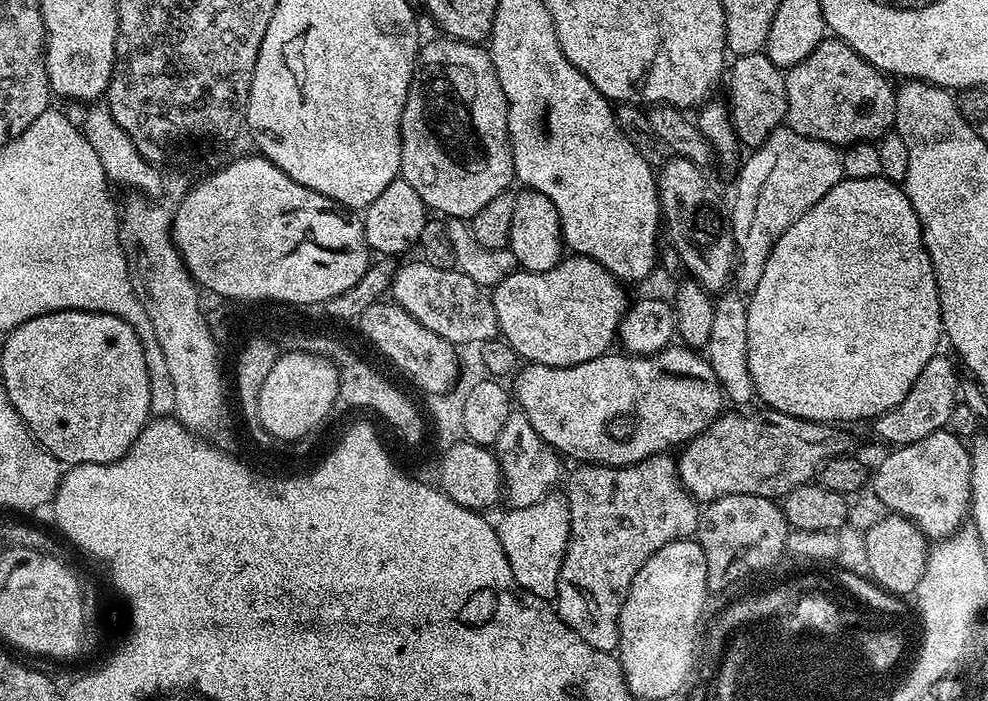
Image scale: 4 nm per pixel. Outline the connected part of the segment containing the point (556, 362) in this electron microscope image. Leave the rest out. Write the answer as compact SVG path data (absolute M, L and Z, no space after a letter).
M568 254L558 266L550 270L512 272L501 284L491 289L490 295L494 302L494 314L498 318L500 336L505 344L509 344L525 361L565 368L603 356L611 349L608 348L611 344L617 343L621 319L630 307L630 299L620 288L623 288L621 281L598 262L585 256Z

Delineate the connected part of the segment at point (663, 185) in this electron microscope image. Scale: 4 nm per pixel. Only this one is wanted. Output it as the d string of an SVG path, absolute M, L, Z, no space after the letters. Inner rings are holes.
M669 155L656 172L656 189L660 195L660 215L666 229L666 240L668 236L681 266L707 293L720 294L733 279L738 253L725 205L724 208L720 205L719 194L704 173L705 169L694 162Z

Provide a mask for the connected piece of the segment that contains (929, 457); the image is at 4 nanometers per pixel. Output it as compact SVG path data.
M941 430L934 434L926 434L926 438L918 438L918 442L910 442L891 449L889 456L880 460L870 476L870 489L885 504L889 513L905 516L920 527L920 533L929 541L945 540L952 535L969 515L971 502L970 490L970 458L969 445L949 430Z

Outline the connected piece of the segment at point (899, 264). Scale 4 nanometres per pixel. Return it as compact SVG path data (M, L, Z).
M875 176L875 177L874 177L874 178L862 178L862 179L861 179L861 180L850 180L850 179L847 179L847 178L845 178L845 179L843 179L843 180L840 180L840 181L839 181L839 182L838 182L838 186L834 186L834 187L833 187L833 188L831 188L831 190L830 190L830 191L828 191L828 193L827 193L827 194L826 194L826 195L825 195L825 196L823 196L823 197L822 197L822 198L818 198L818 202L814 202L814 206L810 206L810 210L806 210L806 214L802 214L802 218L798 218L798 222L794 222L794 226L790 226L790 230L786 230L786 234L782 234L782 238L778 238L778 242L774 242L774 250L770 250L770 258L766 258L766 270L762 270L762 279L761 279L761 280L760 280L760 281L758 281L758 286L754 286L754 290L753 290L753 291L752 291L752 292L751 292L751 294L750 294L750 295L749 295L749 296L748 296L748 297L747 297L747 300L746 300L746 303L747 303L747 307L748 307L748 313L747 313L747 314L746 314L746 362L747 362L747 363L748 363L748 366L749 366L749 374L750 374L750 378L751 378L751 379L752 379L752 380L753 380L753 390L754 390L754 392L755 392L755 395L756 395L756 396L757 396L757 397L758 397L758 400L759 400L759 402L760 402L760 400L761 400L761 402L762 402L762 403L764 403L764 404L761 404L761 405L764 405L764 406L767 406L767 407L768 407L768 408L769 408L769 409L771 409L771 411L773 411L773 412L781 412L781 413L782 413L782 414L790 414L790 415L791 415L791 416L793 416L793 417L794 417L794 418L798 418L798 419L799 419L799 420L815 420L815 421L816 421L816 423L817 423L817 424L831 424L831 425L835 425L835 424L836 424L836 423L837 423L837 422L844 422L844 421L840 421L840 420L868 420L868 422L872 422L872 421L875 421L875 419L876 419L876 417L877 417L877 416L881 416L881 414L882 414L882 413L884 413L884 412L889 412L889 410L890 410L890 409L892 409L892 408L893 408L893 407L894 407L894 406L898 406L898 402L902 402L902 398L906 398L906 394L910 394L910 386L914 386L914 378L918 378L918 374L922 374L922 366L926 366L926 362L930 362L930 358L931 358L931 357L932 357L932 356L934 356L934 355L937 355L937 352L938 352L938 349L939 349L939 348L936 348L936 347L938 347L938 346L939 346L939 344L940 344L940 340L941 340L941 344L942 344L942 329L943 329L943 326L944 326L944 323L943 323L943 322L942 322L942 318L941 318L941 317L940 317L940 299L939 299L939 298L938 298L938 286L937 286L937 285L936 285L936 275L935 275L935 274L934 274L934 266L933 266L933 265L932 265L932 263L931 263L931 262L930 262L930 258L929 258L929 257L928 257L928 252L927 252L927 251L926 251L926 250L925 250L925 249L924 249L924 238L923 238L923 236L921 236L921 234L920 234L920 219L919 219L919 218L918 218L918 214L914 214L914 206L910 206L910 198L909 198L909 197L908 197L908 195L907 195L907 194L906 194L906 193L904 193L904 190L903 190L903 187L901 187L901 185L899 185L899 184L891 184L891 183L890 183L890 182L889 182L889 181L888 181L888 180L885 180L885 179L883 179L883 178L881 178L881 177L880 177L880 176Z

